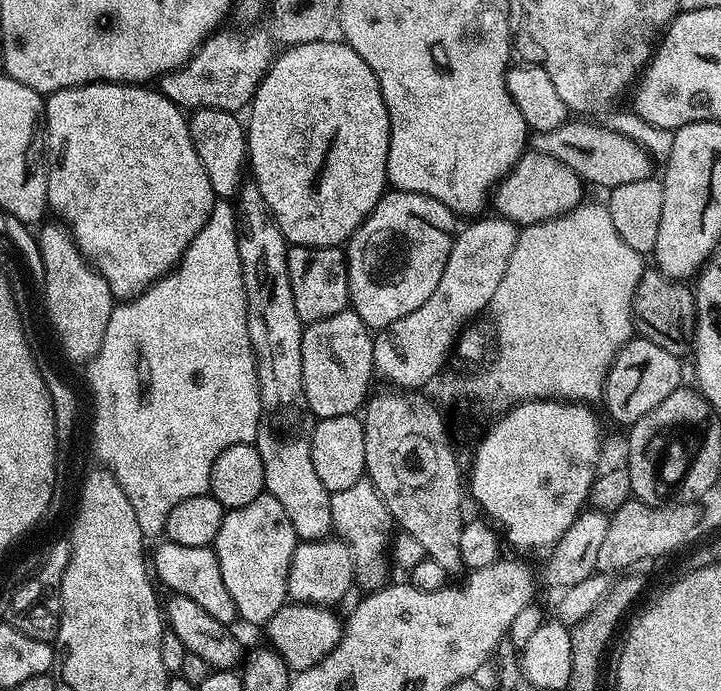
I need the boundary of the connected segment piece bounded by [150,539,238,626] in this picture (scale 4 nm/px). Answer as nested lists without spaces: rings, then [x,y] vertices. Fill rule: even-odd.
[[[165,539],[163,543],[158,545],[156,553],[153,556],[151,553],[150,556],[155,579],[159,583],[161,580],[169,588],[169,593],[190,598],[190,602],[198,602],[198,606],[202,606],[202,610],[206,610],[210,618],[218,618],[218,622],[229,626],[235,625],[238,617],[234,598],[230,598],[230,590],[226,590],[226,582],[222,582],[222,570],[215,547],[178,546],[169,539]]]

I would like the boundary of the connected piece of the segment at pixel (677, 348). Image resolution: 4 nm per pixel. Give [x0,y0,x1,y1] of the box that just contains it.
[632,267,696,358]

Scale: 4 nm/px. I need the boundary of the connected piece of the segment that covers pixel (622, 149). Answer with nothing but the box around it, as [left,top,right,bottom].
[539,118,654,190]

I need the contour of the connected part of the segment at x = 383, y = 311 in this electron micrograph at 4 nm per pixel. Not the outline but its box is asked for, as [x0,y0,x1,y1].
[346,191,458,330]

